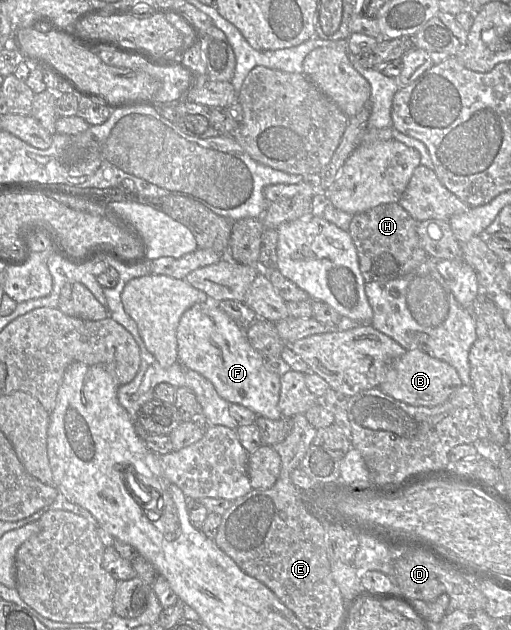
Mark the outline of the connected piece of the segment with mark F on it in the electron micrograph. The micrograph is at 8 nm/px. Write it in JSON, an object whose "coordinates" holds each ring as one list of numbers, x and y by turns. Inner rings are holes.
{"coordinates":[[208,299,186,310,176,340,179,362,211,381,223,399,243,405,258,416,272,420,282,417,278,407,280,376,267,369,264,357,251,346,245,331,219,308,218,302]]}

